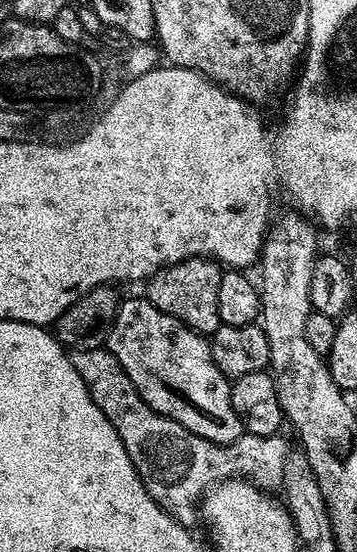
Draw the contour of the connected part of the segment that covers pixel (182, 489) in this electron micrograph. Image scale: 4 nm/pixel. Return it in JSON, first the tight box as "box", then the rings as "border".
{"box":[72,347,288,528],"border":[[[97,347],[91,351],[75,351],[72,358],[76,373],[80,373],[84,385],[90,390],[92,401],[102,410],[104,417],[108,417],[108,421],[112,421],[120,441],[124,441],[124,449],[128,449],[128,457],[132,461],[144,489],[160,504],[164,511],[183,527],[193,528],[194,522],[196,524],[199,522],[200,504],[206,492],[225,480],[239,478],[263,489],[281,488],[288,454],[288,448],[286,448],[281,434],[251,435],[243,433],[235,443],[225,445],[213,443],[188,429],[184,429],[184,425],[180,425],[150,408],[142,400],[136,385],[132,385],[128,373],[124,373],[120,361],[116,361],[116,357],[110,350]]]}

